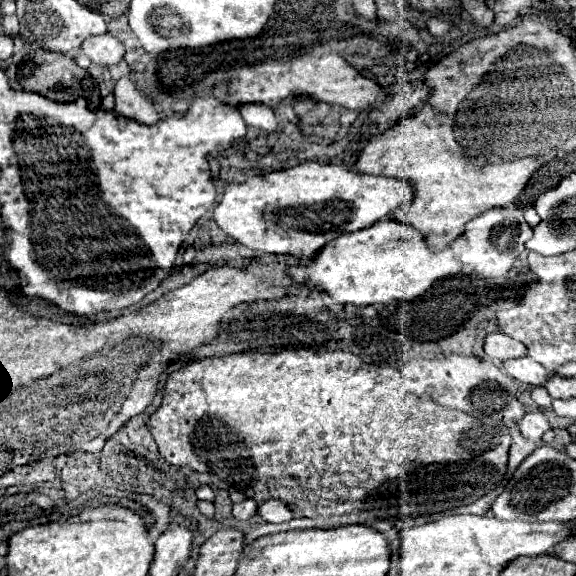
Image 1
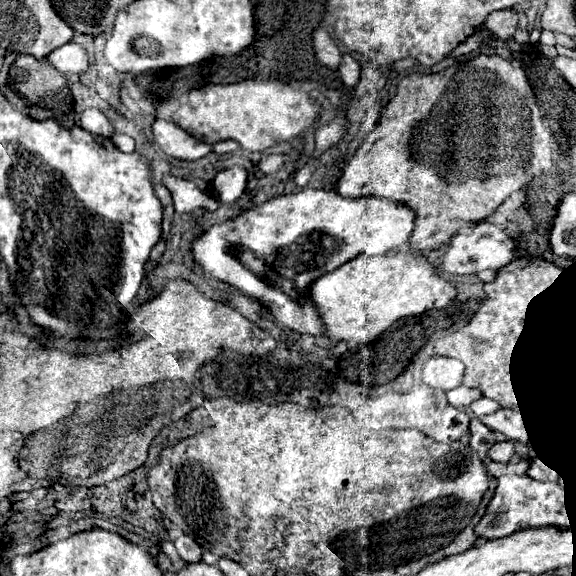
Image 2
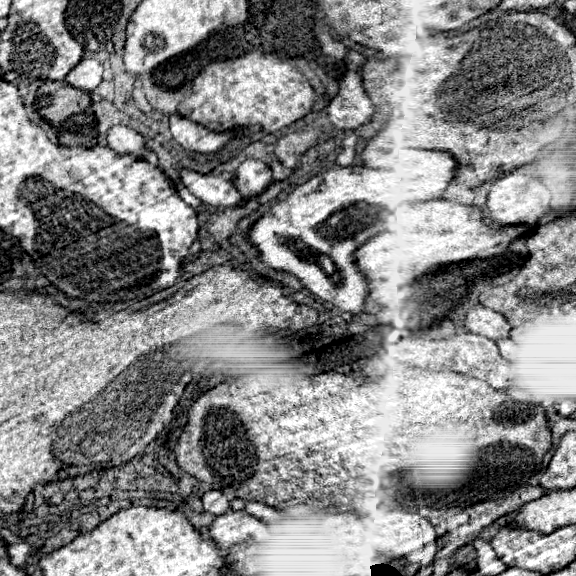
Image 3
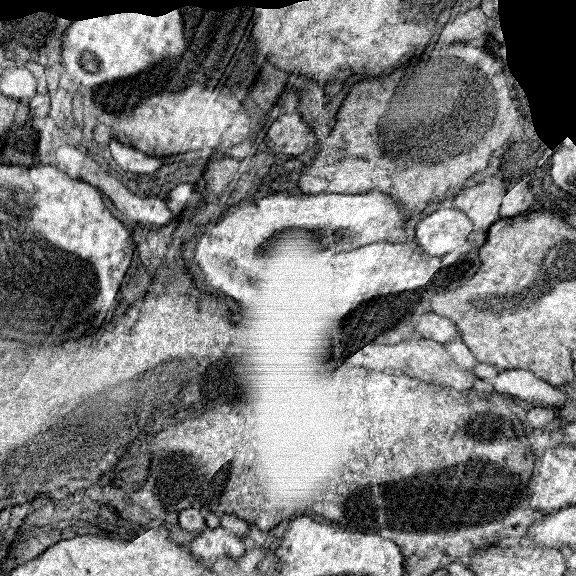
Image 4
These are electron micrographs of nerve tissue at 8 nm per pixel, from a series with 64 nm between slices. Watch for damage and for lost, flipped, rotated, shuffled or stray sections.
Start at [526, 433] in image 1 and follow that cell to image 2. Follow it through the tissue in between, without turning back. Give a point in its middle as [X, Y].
[500, 452]

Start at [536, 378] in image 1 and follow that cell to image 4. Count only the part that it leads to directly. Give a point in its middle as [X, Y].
[460, 353]

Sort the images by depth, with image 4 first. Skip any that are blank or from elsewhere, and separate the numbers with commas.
4, 3, 2, 1

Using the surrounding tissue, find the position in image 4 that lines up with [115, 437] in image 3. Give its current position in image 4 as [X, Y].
[54, 472]

